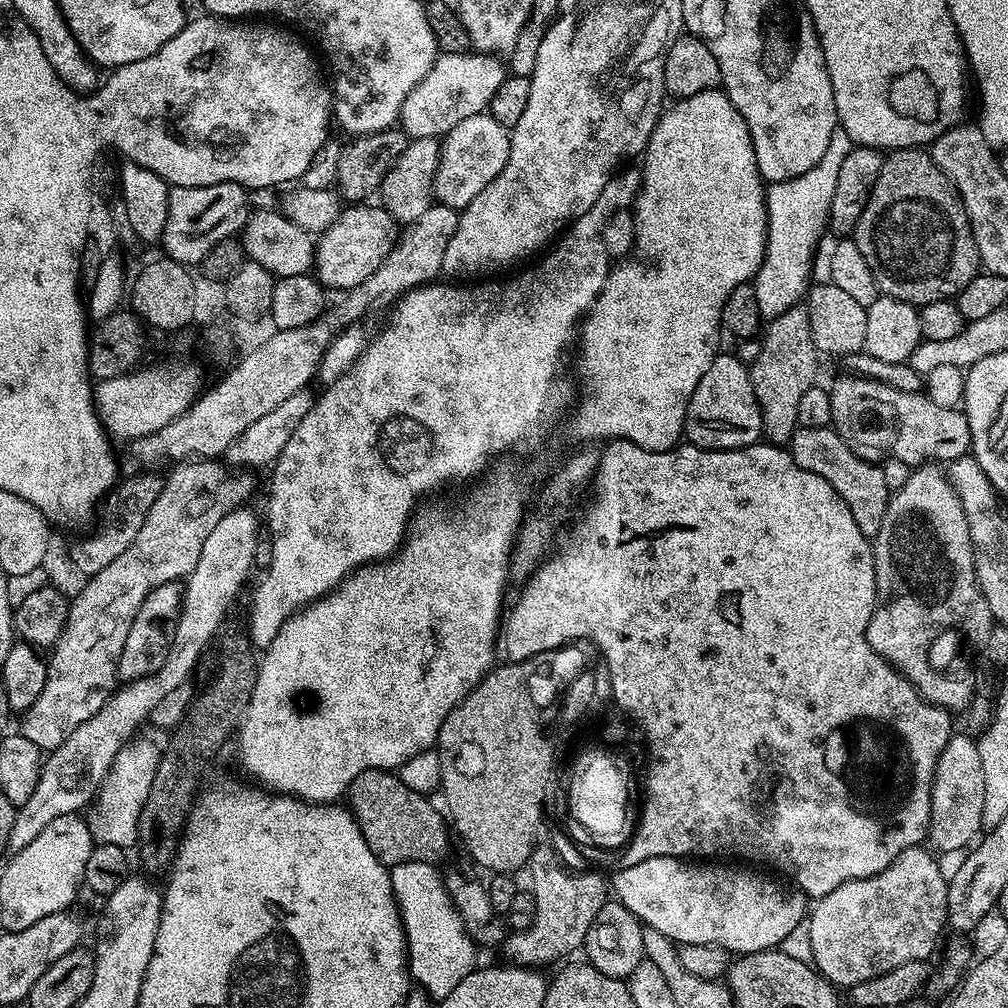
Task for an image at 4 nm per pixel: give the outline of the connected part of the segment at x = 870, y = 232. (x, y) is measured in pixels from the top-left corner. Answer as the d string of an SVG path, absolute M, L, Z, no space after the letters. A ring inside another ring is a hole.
M897 148L884 156L884 165L862 210L862 218L858 218L854 239L874 274L877 289L913 306L956 298L982 268L972 227L956 187L938 170L931 155L920 148Z

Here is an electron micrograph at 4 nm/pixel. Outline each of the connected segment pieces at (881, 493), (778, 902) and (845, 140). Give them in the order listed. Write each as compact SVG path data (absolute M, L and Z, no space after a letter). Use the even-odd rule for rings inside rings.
M801 428L790 441L790 451L794 462L802 466L802 470L810 470L810 474L818 474L818 478L826 478L834 490L850 506L850 514L854 514L854 522L858 522L858 530L869 538L875 538L878 530L882 530L882 518L886 518L886 510L890 499L890 489L883 478L883 470L879 463L863 460L836 433L835 428Z
M663 856L662 858L646 858L646 862L638 862L638 866L623 866L619 869L620 873L616 877L611 877L610 888L614 893L615 899L624 904L626 910L630 911L637 917L641 925L648 925L660 930L662 934L675 941L677 945L681 944L713 944L719 948L725 948L729 954L743 954L745 952L764 952L768 948L776 948L781 944L784 938L790 934L794 926L805 919L806 908L804 912L804 903L806 897L799 890L787 892L780 884L771 884L768 880L763 880L760 876L755 876L752 872L747 872L747 867L736 866L740 868L727 868L724 864L687 864L687 859L673 856Z
M838 130L830 138L826 154L822 154L822 158L818 158L818 162L810 166L806 174L798 174L798 178L767 185L764 205L768 211L768 241L764 261L754 277L761 317L781 316L805 299L813 279L812 259L815 258L816 247L820 244L820 231L825 231L828 223L830 198L834 198L838 169L852 147L852 139L842 130Z

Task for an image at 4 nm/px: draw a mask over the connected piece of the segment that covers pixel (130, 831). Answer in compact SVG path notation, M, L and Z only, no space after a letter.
M133 738L121 748L120 753L114 758L112 769L106 774L104 783L100 785L100 790L94 797L92 816L87 817L87 822L93 837L99 843L132 846L138 838L138 818L150 794L154 770L158 770L158 762L162 755L161 749L156 749L154 741L140 739Z

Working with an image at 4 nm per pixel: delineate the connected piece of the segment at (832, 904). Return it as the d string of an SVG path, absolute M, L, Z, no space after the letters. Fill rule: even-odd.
M917 846L902 850L886 870L870 878L851 880L838 890L819 897L816 909L807 917L810 932L811 963L816 971L837 986L851 986L878 978L894 966L902 966L915 960L927 961L928 955L940 940L940 931L945 931L948 916L948 880L937 860L927 847Z

